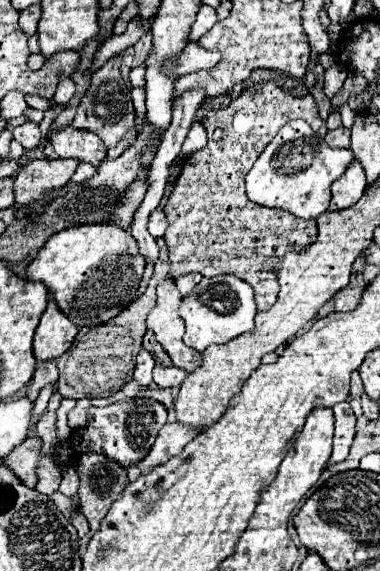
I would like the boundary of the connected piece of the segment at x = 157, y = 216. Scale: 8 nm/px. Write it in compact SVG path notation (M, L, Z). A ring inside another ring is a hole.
M155 209L149 217L149 233L153 237L163 237L165 235L165 229L167 229L167 219L165 219L165 213L163 209Z

